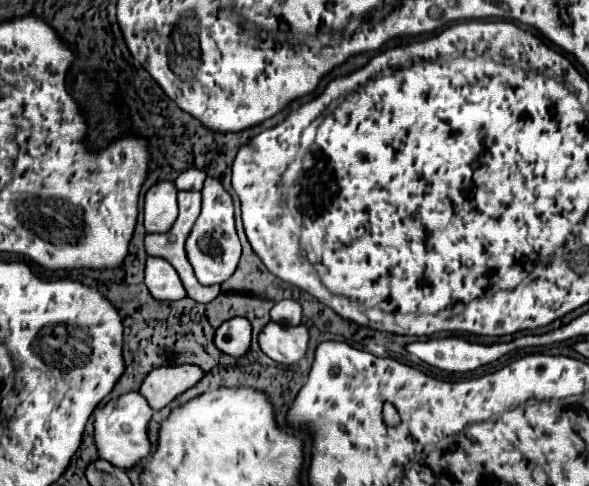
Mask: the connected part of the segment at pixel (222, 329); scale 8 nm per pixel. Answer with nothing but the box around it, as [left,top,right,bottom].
[214,317,252,357]

